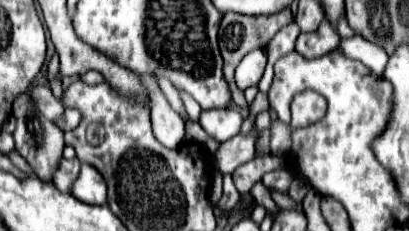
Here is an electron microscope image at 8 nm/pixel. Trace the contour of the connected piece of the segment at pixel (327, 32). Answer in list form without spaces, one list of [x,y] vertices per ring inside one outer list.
[[[324,19],[320,27],[312,33],[300,33],[296,41],[296,51],[304,57],[322,57],[322,53],[330,53],[330,49],[336,49],[340,45],[340,35],[334,29],[334,25]]]

